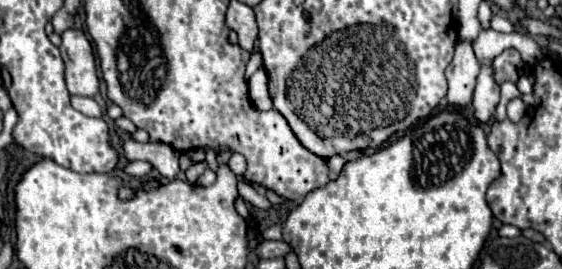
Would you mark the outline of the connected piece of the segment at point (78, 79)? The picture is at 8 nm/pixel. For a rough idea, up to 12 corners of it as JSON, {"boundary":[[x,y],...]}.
{"boundary":[[82,31],[62,33],[70,95],[100,89],[92,45]]}

